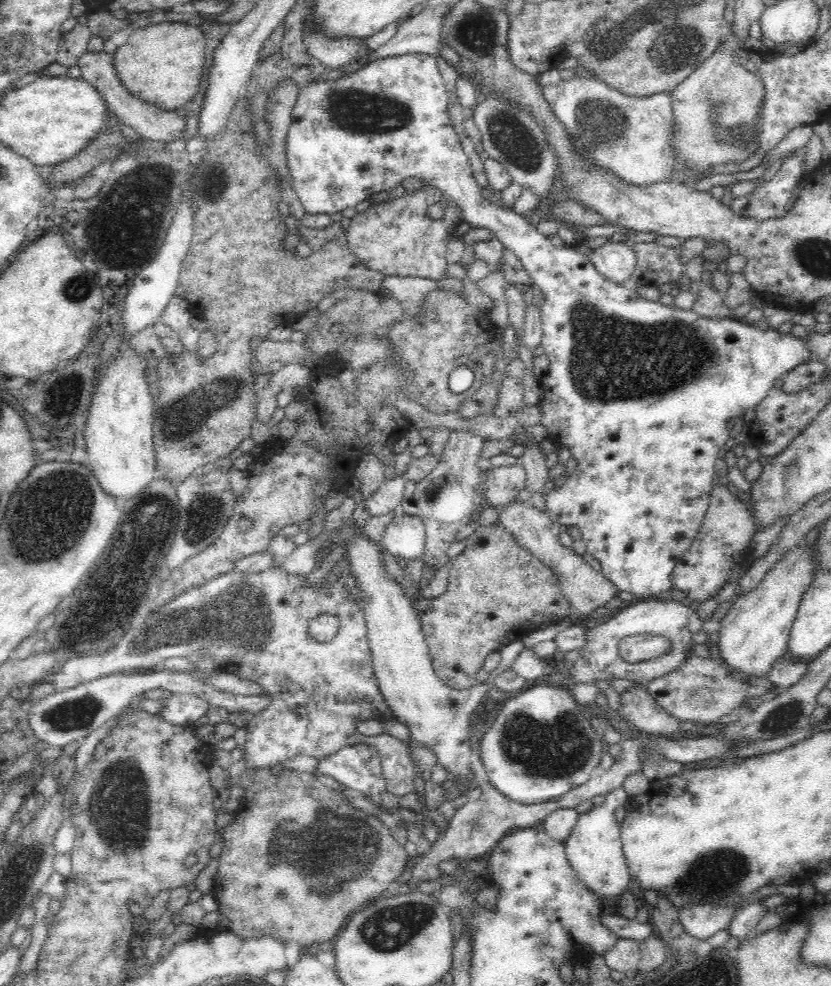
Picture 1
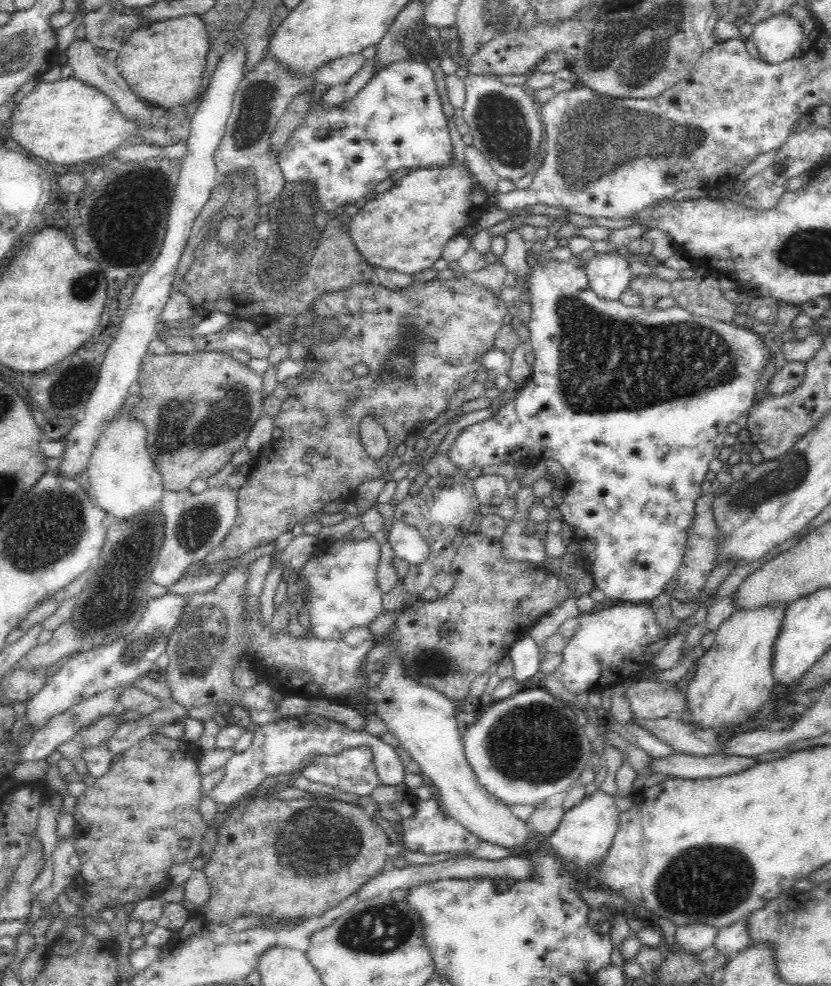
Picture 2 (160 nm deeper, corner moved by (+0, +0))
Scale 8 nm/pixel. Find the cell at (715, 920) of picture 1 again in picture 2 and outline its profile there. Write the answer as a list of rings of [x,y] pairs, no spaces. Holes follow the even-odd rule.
[[[702,923],[682,925],[675,931],[675,942],[686,953],[699,955],[713,945],[718,931],[718,929]]]

